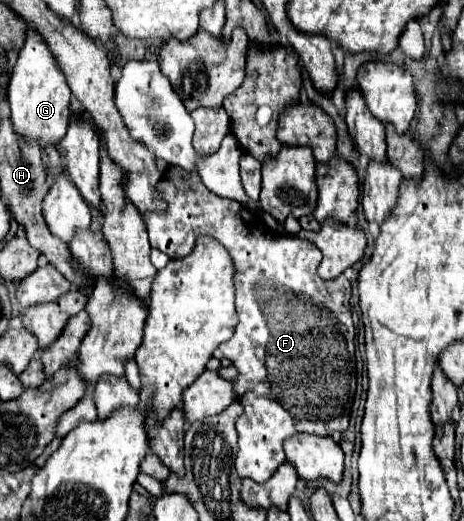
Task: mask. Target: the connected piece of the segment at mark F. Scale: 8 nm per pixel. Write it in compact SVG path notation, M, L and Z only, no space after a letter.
M169 166L161 178L161 198L169 210L165 214L145 214L149 242L153 248L165 252L171 260L191 254L197 236L213 236L229 252L235 266L235 308L239 324L231 340L215 350L215 358L233 360L239 376L233 380L237 400L243 404L243 414L237 420L239 452L237 472L241 478L265 482L273 476L277 466L285 460L283 440L299 432L333 436L349 426L349 410L355 396L355 328L349 310L351 284L341 274L335 280L323 280L317 274L321 250L313 242L299 236L279 234L267 228L257 214L247 206L211 194L197 174Z

